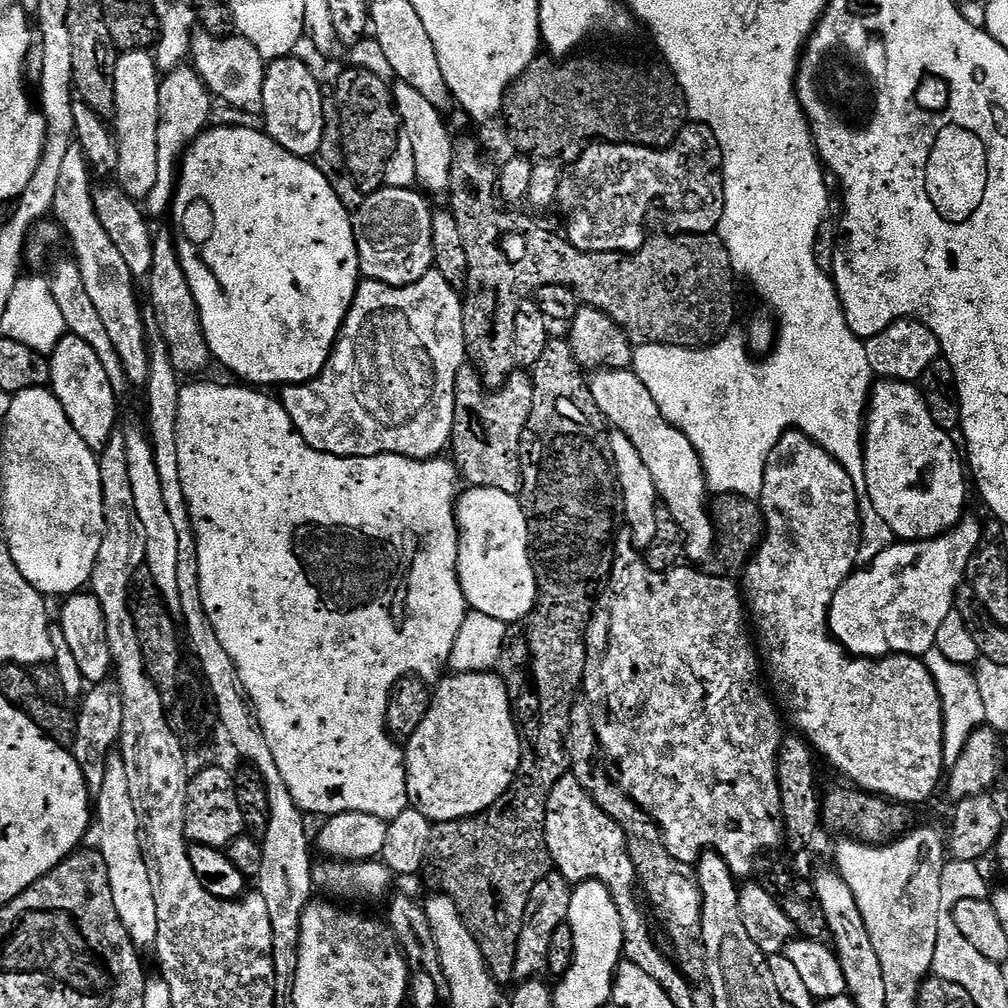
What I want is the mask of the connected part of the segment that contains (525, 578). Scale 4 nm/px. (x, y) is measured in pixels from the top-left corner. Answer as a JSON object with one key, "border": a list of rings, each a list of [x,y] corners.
{"border":[[[465,487],[459,493],[454,504],[456,528],[460,531],[460,545],[454,555],[454,567],[460,585],[460,593],[464,603],[473,612],[490,614],[490,618],[498,618],[505,626],[512,626],[515,620],[527,621],[536,606],[536,570],[532,556],[527,552],[525,539],[515,528],[522,526],[524,512],[515,496],[493,488]]]}

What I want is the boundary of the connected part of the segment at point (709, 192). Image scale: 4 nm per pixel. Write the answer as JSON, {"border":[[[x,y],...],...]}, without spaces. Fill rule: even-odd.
{"border":[[[690,126],[685,130],[684,133],[677,135],[675,139],[671,141],[667,146],[661,148],[660,153],[657,155],[653,155],[652,152],[644,152],[644,151],[637,151],[634,148],[631,149],[624,149],[624,148],[599,148],[599,149],[592,149],[592,151],[587,150],[586,148],[581,151],[580,157],[577,158],[576,161],[572,164],[572,169],[565,171],[563,175],[560,177],[560,189],[559,189],[559,197],[558,197],[558,208],[561,208],[562,211],[564,211],[564,216],[566,219],[568,219],[568,233],[566,233],[566,239],[569,244],[572,244],[574,247],[576,247],[578,250],[582,250],[583,252],[622,252],[625,254],[631,254],[634,252],[639,251],[641,245],[644,241],[644,216],[648,215],[656,215],[656,216],[662,216],[664,218],[664,224],[666,227],[665,229],[671,230],[673,233],[676,234],[708,234],[713,231],[719,225],[720,222],[720,209],[722,207],[722,188],[721,185],[718,183],[718,176],[716,173],[716,176],[714,173],[712,173],[712,164],[710,161],[708,161],[708,148],[706,145],[704,145],[704,140],[702,137],[699,136],[698,133],[695,132],[697,129],[695,127]]]}

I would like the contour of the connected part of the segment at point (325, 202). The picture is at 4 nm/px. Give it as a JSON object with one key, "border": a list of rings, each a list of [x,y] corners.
{"border":[[[209,127],[207,130],[201,131],[200,134],[196,136],[194,142],[187,145],[186,151],[182,156],[182,163],[178,168],[178,179],[175,183],[175,193],[170,205],[170,217],[172,216],[172,224],[176,227],[177,234],[184,240],[192,240],[188,244],[188,253],[183,253],[182,265],[185,278],[188,280],[189,290],[192,292],[193,301],[196,303],[196,315],[198,317],[200,333],[203,336],[203,347],[206,349],[209,357],[212,355],[226,371],[233,372],[233,374],[237,376],[235,379],[243,382],[245,385],[264,386],[260,384],[280,384],[279,386],[295,386],[298,384],[307,384],[309,380],[315,379],[316,376],[319,375],[321,369],[324,368],[330,353],[333,351],[334,343],[337,341],[338,335],[342,330],[340,329],[340,323],[342,325],[345,323],[352,293],[358,281],[361,279],[360,263],[358,262],[356,243],[354,242],[354,234],[352,233],[352,217],[349,209],[344,209],[343,202],[336,197],[335,190],[328,185],[327,178],[324,177],[314,165],[312,165],[313,161],[311,159],[303,156],[291,156],[285,148],[278,146],[268,135],[260,130],[255,132],[252,128],[211,128],[212,127]]]}

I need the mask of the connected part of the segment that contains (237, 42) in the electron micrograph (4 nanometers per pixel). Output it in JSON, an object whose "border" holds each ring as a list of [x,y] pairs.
{"border":[[[204,34],[201,37],[201,40],[191,41],[191,55],[196,56],[196,72],[204,79],[205,86],[232,108],[255,109],[260,103],[260,90],[264,85],[265,61],[239,35],[229,34],[221,38]]]}

